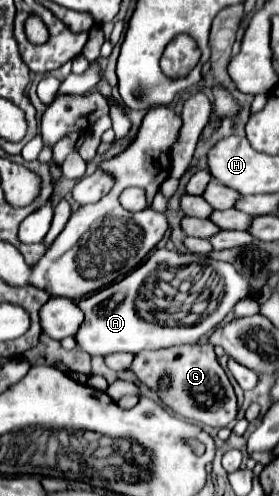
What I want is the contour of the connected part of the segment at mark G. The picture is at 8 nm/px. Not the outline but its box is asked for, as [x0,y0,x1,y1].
[130,342,238,428]

